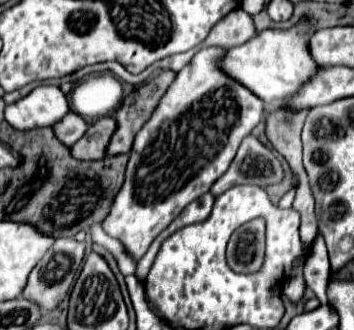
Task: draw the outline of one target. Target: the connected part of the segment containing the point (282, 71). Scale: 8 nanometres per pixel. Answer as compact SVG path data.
M301 17L301 21L289 29L263 29L247 43L229 49L221 61L221 69L257 93L265 103L281 103L293 97L293 93L297 93L317 69L321 69L309 51L311 33L313 23L309 17Z

